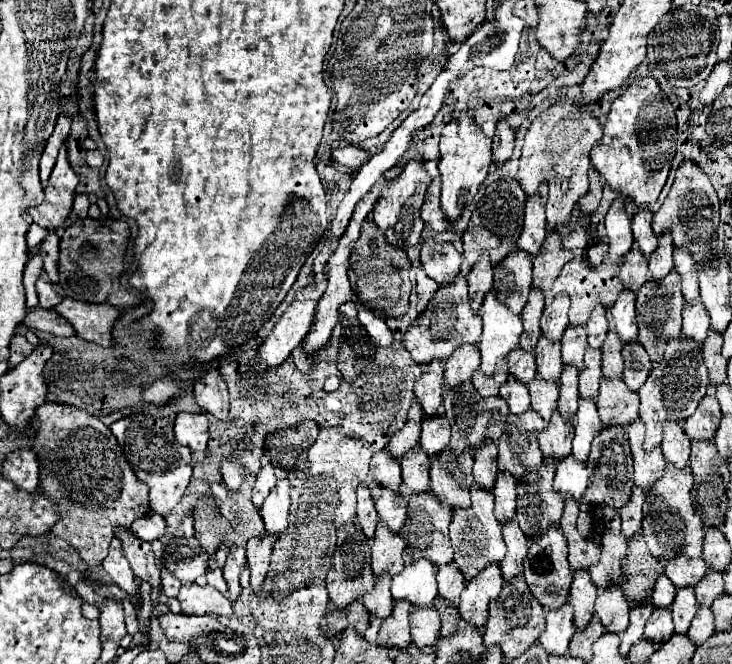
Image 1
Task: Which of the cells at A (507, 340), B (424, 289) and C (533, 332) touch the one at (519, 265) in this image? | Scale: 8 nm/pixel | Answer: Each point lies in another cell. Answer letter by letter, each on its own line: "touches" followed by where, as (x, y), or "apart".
A: touches (504, 303)
B: apart
C: touches (526, 300)

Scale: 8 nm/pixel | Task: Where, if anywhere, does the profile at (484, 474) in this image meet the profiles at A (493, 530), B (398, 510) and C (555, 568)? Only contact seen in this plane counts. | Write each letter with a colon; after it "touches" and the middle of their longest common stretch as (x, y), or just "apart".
A: touches (482, 486)
B: apart
C: apart

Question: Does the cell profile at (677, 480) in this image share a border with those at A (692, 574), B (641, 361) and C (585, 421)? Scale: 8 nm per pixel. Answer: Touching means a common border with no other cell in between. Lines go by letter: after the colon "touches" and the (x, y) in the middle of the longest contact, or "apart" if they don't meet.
A: touches (682, 555)
B: apart
C: apart

